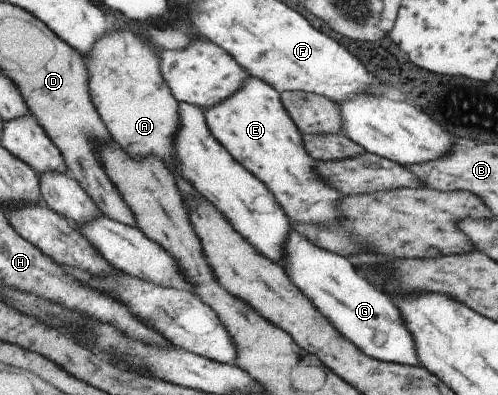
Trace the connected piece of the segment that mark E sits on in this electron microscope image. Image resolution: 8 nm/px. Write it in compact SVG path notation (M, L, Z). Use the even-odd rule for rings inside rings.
M250 75L235 95L206 109L205 119L213 135L228 148L229 153L269 186L283 211L289 211L287 217L291 223L327 223L339 217L337 201L348 195L335 191L315 173L317 160L305 151L304 135L275 87Z

